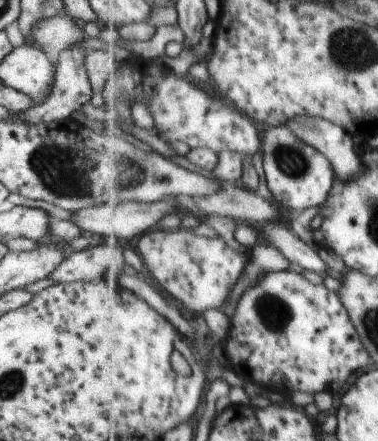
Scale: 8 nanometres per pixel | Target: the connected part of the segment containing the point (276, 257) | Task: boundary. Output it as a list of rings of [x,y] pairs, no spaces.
[[[256,243],[251,249],[251,259],[243,275],[234,285],[223,313],[232,321],[238,301],[246,289],[256,284],[260,274],[290,269],[290,263],[276,247]]]

